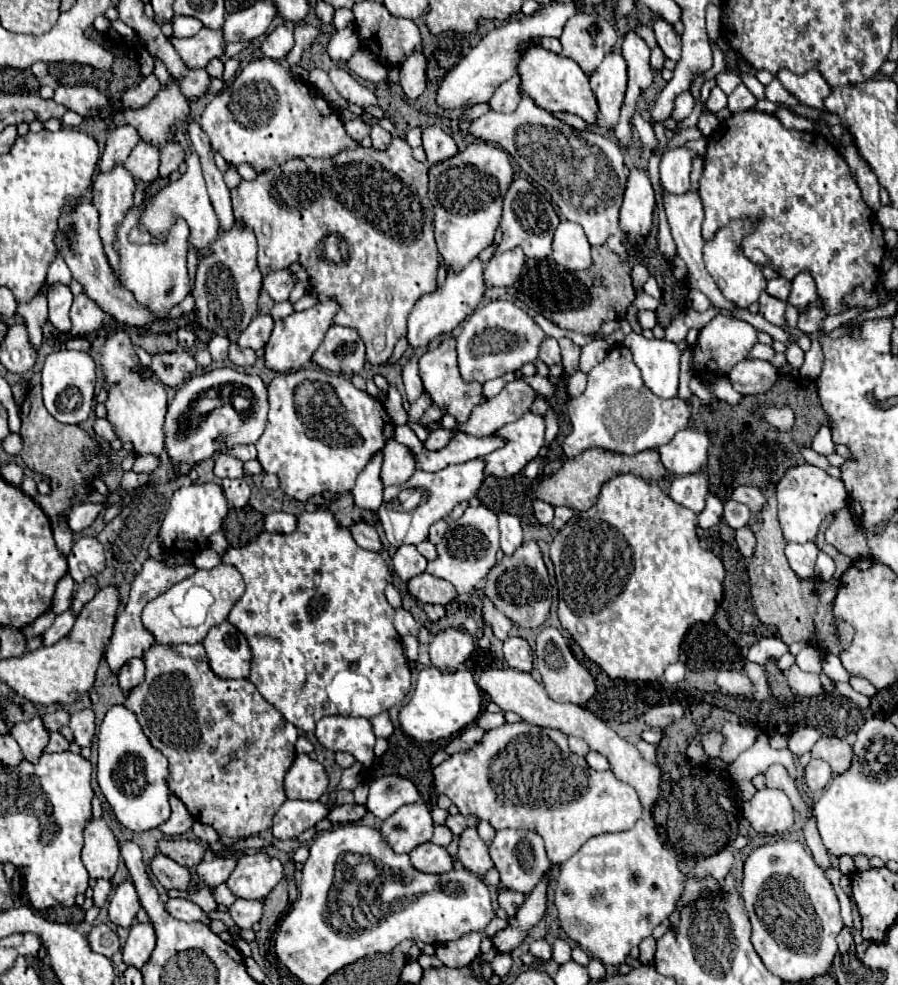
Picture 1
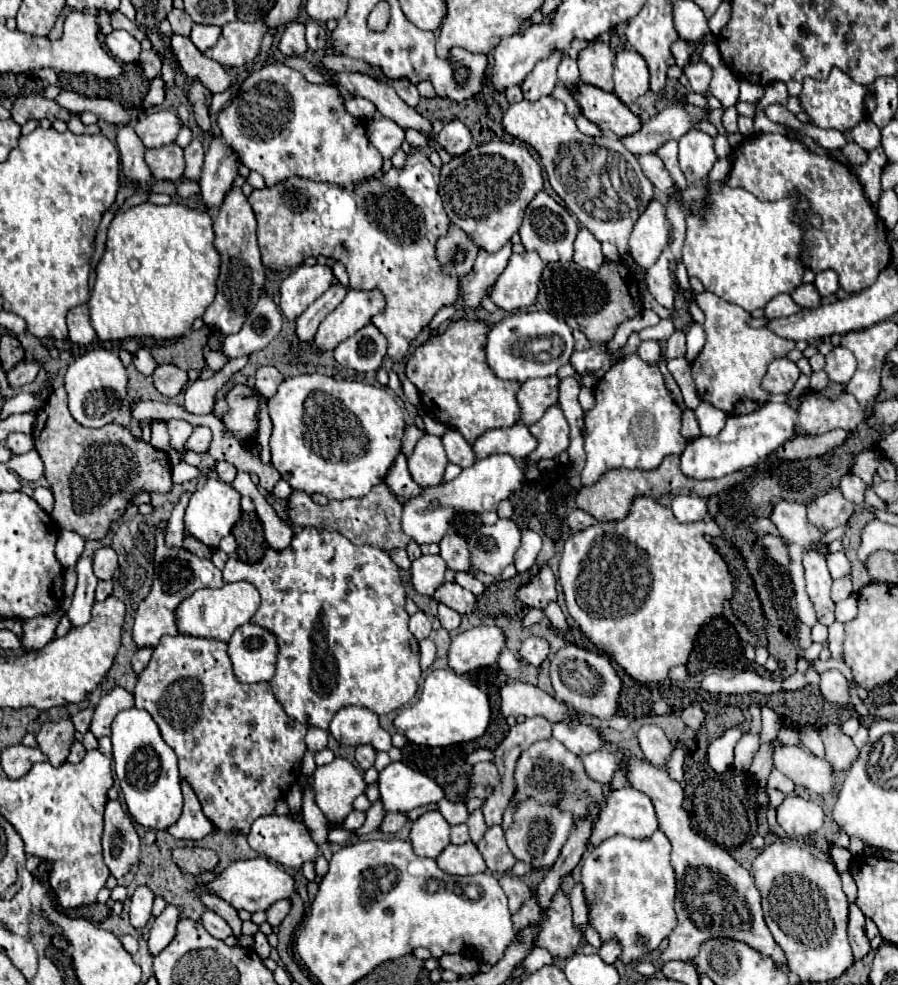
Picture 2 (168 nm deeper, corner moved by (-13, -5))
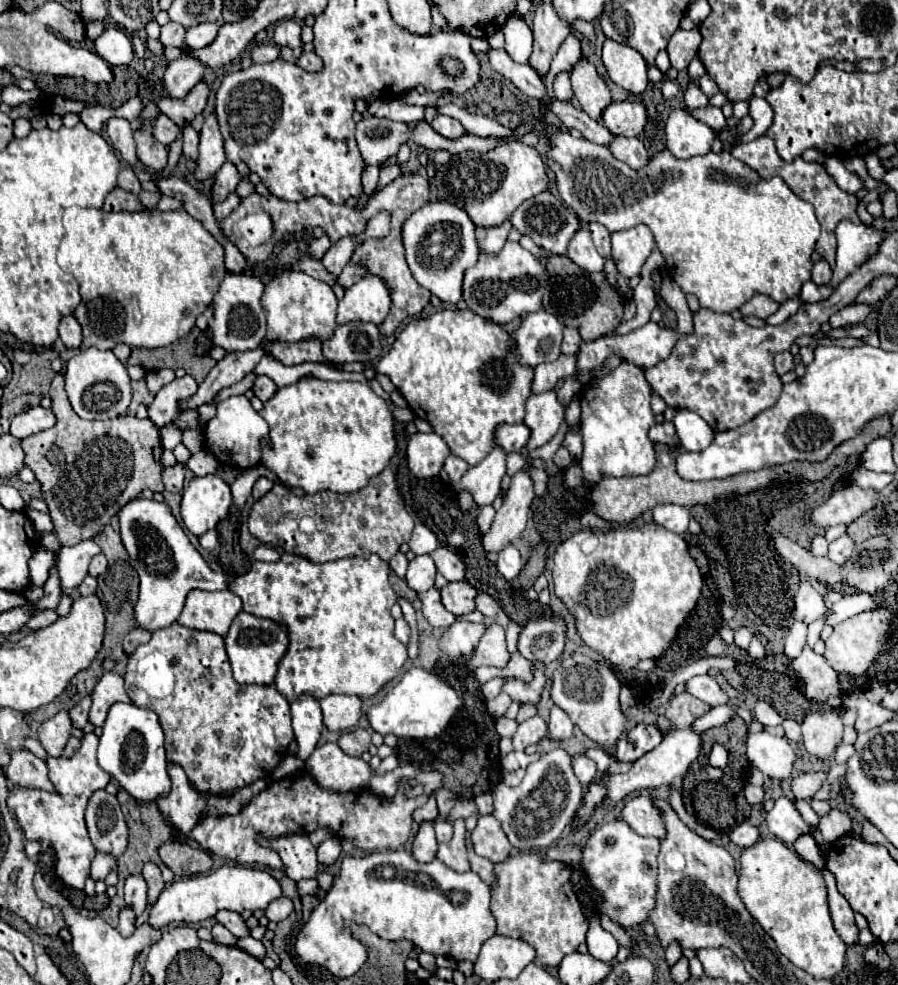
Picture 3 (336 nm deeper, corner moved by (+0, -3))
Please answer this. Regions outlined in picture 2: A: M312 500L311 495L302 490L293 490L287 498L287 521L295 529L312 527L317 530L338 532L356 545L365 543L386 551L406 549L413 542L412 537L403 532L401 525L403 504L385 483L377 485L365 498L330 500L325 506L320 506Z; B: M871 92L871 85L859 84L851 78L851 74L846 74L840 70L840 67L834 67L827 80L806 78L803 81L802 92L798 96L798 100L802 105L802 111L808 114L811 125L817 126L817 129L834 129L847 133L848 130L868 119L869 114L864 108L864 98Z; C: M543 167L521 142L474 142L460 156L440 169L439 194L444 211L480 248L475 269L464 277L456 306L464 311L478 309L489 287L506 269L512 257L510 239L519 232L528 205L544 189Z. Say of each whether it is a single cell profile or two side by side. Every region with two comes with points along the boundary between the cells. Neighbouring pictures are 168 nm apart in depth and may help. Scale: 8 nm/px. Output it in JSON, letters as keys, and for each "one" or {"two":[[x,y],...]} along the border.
{"A":"one","B":"one","C":{"two":[[509,241],[505,242],[496,251],[488,252],[483,248],[480,249]]}}

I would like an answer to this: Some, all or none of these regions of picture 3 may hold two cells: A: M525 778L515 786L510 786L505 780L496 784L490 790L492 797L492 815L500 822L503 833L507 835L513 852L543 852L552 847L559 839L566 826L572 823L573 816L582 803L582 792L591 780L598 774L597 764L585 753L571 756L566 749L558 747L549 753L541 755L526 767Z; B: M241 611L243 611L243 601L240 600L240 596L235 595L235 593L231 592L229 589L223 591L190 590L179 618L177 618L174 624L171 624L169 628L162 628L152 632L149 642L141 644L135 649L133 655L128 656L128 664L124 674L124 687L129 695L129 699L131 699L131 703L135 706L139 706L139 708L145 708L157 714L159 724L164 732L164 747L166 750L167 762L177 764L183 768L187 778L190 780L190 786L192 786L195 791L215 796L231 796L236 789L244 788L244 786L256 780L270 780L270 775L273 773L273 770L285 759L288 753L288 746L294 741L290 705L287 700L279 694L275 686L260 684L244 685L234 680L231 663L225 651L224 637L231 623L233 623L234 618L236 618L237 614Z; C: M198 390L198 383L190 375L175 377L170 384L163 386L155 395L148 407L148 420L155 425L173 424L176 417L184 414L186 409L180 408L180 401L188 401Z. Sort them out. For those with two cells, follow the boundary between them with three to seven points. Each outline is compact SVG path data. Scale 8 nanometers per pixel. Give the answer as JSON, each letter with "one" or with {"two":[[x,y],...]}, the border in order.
{"A":{"two":[[572,756],[570,762],[572,771],[576,779],[583,786]]},"B":{"two":[[176,620],[179,624],[186,627],[213,631],[223,637]]},"C":"one"}

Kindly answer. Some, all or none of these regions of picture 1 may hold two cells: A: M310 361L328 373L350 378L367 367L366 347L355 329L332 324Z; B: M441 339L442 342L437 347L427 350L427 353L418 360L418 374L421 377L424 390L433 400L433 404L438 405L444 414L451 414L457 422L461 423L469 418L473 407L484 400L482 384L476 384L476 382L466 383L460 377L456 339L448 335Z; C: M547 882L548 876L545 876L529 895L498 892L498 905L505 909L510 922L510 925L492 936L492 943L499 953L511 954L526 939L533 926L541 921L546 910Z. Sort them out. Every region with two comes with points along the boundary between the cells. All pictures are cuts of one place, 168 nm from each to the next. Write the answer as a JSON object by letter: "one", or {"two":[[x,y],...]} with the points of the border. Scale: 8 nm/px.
{"A":"one","B":"one","C":{"two":[[526,895],[525,900],[518,907],[517,911],[508,918]]}}

